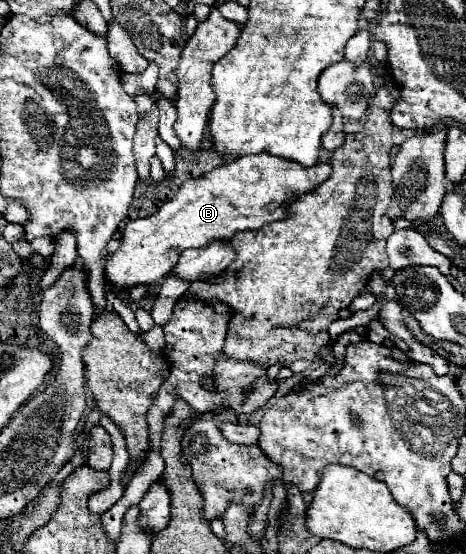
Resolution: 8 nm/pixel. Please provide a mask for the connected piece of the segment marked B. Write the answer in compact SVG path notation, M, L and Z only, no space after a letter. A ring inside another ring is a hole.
M248 154L200 178L186 180L178 188L178 196L168 200L156 214L128 222L122 246L106 256L106 282L116 290L154 284L168 276L184 250L206 248L214 240L230 240L240 230L258 230L272 220L284 218L284 210L292 200L316 190L330 174L332 166L328 162L304 168L272 154Z

